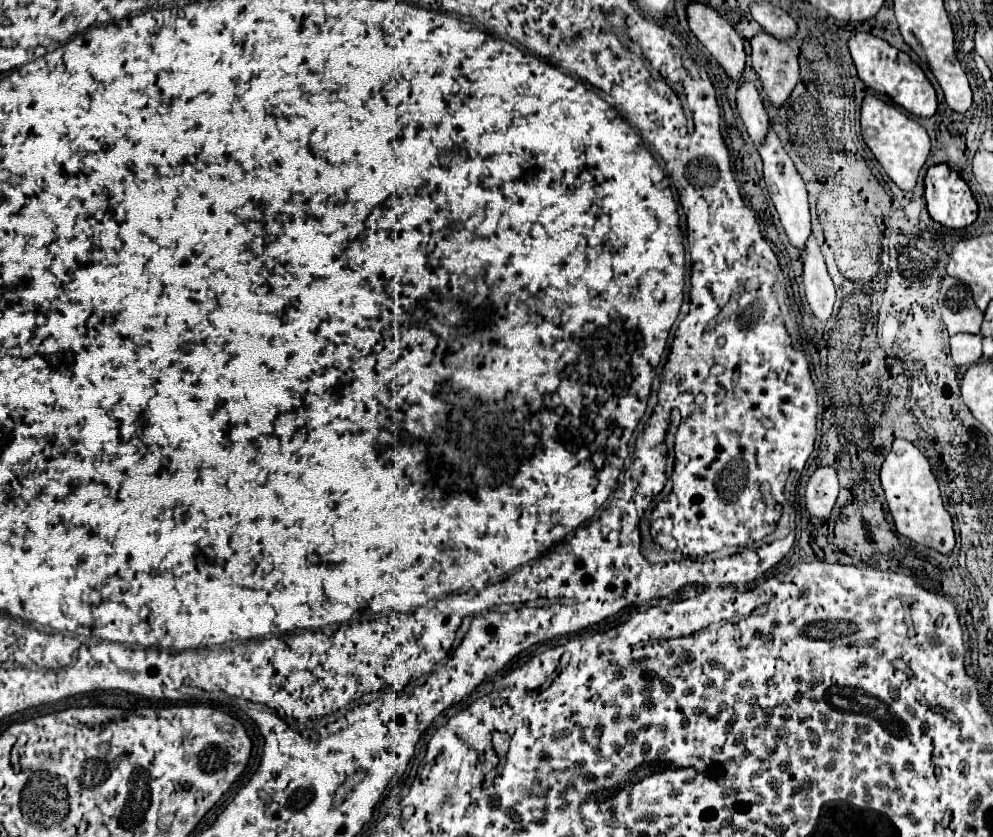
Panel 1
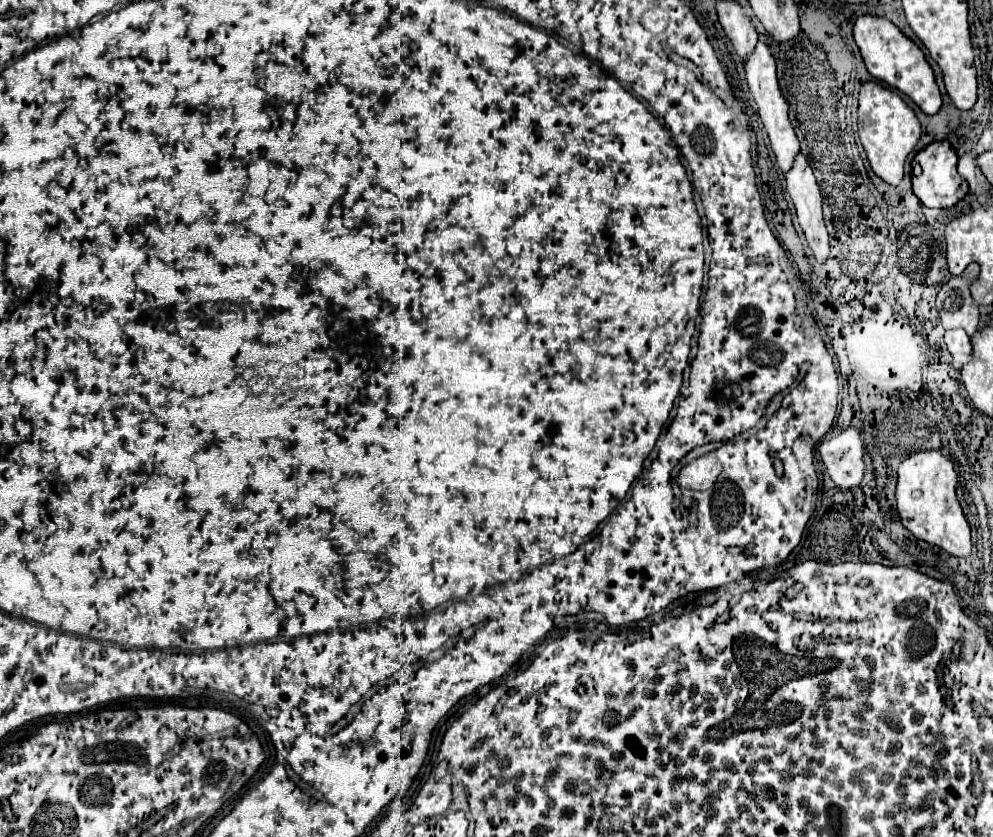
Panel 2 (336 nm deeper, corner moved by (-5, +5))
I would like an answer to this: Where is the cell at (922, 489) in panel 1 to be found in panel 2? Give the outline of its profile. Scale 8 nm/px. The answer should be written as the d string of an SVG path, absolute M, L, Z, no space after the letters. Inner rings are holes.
M936 450L918 452L908 456L898 468L896 500L902 524L918 540L934 544L952 556L966 558L970 554L972 540L970 540L968 520L956 498L956 486L958 486L958 474L954 470L954 464L946 456L942 456Z

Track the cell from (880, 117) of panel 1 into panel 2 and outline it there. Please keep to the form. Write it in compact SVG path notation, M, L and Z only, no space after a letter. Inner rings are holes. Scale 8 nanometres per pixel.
M870 80L862 84L858 96L858 124L860 124L860 142L866 150L872 172L890 186L898 186L904 176L906 156L920 140L920 122L914 110L890 88L884 88L880 82Z

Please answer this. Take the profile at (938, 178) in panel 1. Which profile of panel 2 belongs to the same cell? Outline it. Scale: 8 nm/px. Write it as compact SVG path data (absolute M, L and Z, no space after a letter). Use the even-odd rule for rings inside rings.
M932 142L924 146L916 154L916 164L922 168L920 176L912 176L912 190L920 198L920 202L928 208L950 208L958 200L962 200L968 194L968 182L958 174L956 170L956 150L950 146L950 142Z

